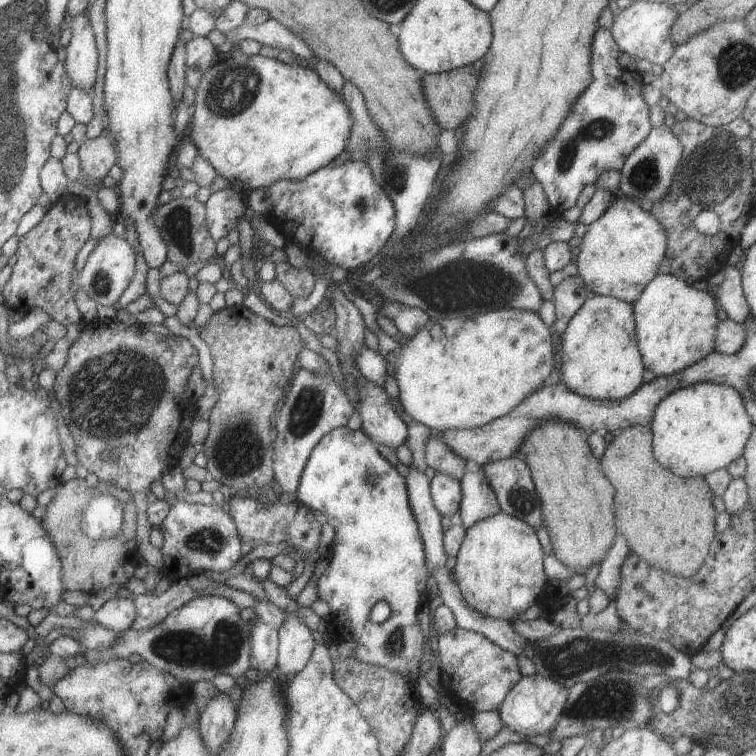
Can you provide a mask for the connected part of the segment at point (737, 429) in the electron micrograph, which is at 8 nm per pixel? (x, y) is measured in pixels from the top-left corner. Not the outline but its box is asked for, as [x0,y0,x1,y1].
[650,383,752,476]

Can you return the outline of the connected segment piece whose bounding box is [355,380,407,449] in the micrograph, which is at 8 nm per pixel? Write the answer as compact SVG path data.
M364 380L357 396L359 400L355 409L361 419L360 430L389 448L396 449L403 445L407 425L389 404L385 391Z

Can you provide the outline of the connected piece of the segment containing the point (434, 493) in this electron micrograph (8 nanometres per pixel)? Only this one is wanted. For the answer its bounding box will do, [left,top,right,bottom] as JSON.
[429,473,460,519]

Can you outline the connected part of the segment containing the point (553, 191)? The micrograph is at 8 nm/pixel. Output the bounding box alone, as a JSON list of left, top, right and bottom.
[531,27,649,208]

